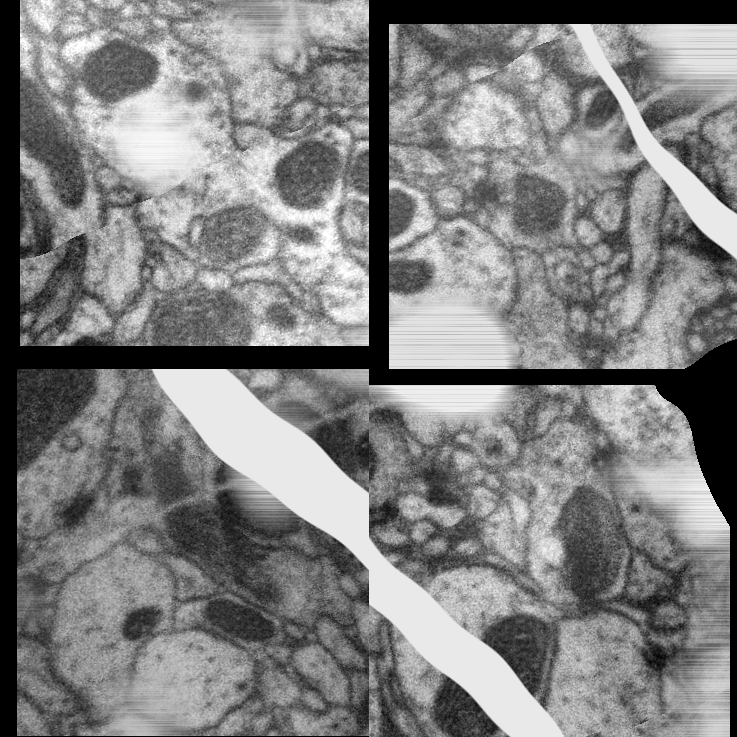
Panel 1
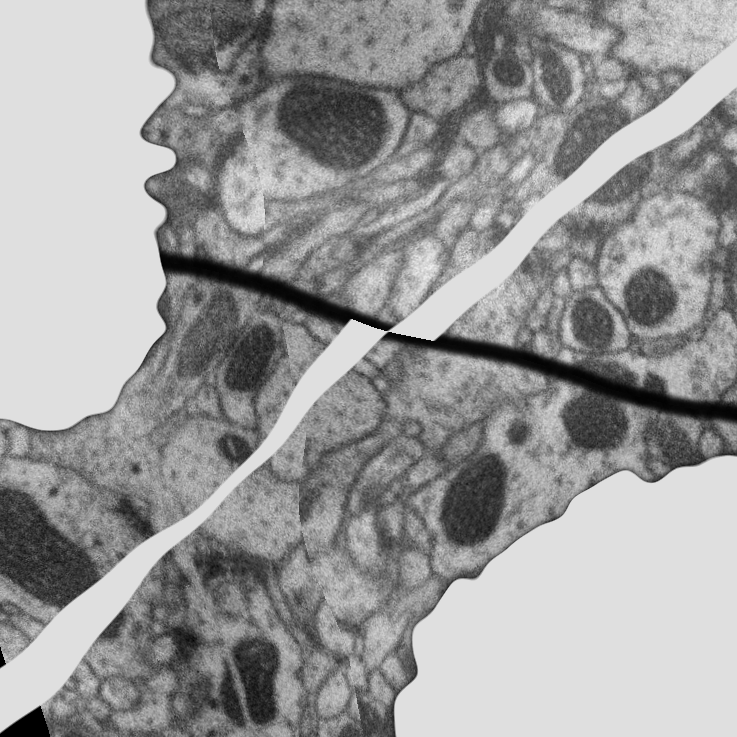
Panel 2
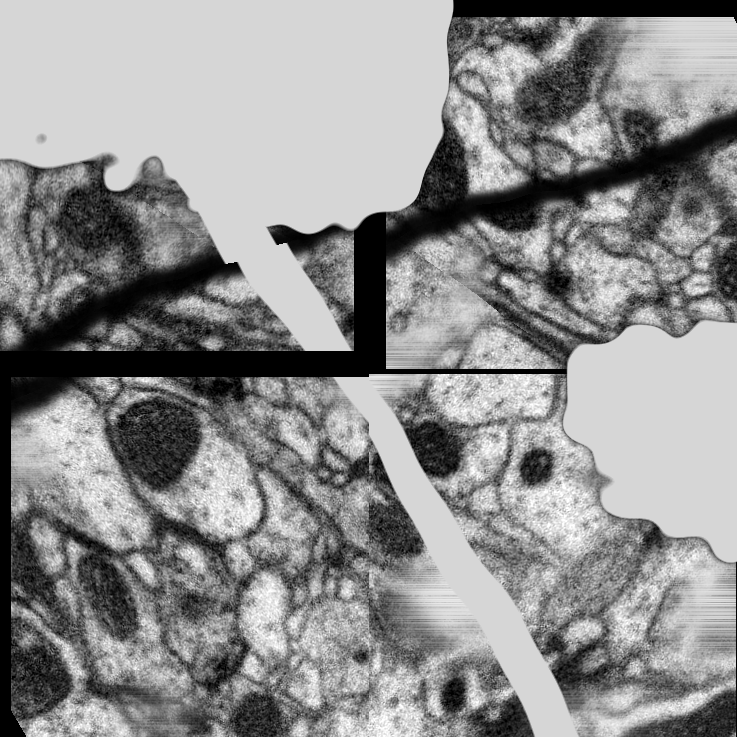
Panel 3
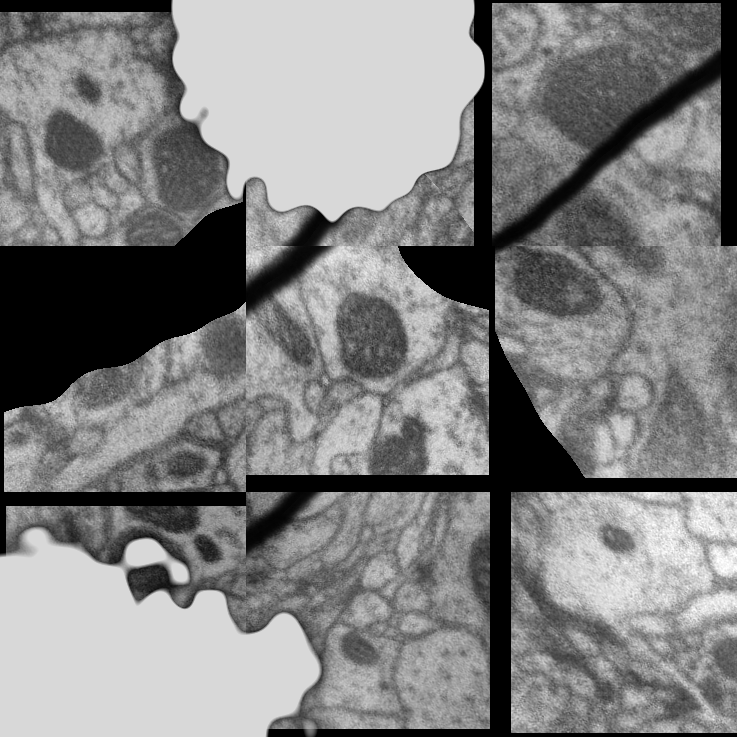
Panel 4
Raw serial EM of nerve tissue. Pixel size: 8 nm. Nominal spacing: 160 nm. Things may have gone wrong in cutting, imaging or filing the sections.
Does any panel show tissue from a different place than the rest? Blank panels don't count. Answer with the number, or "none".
none

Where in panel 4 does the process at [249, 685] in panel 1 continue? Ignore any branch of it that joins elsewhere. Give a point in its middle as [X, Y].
[446, 682]

